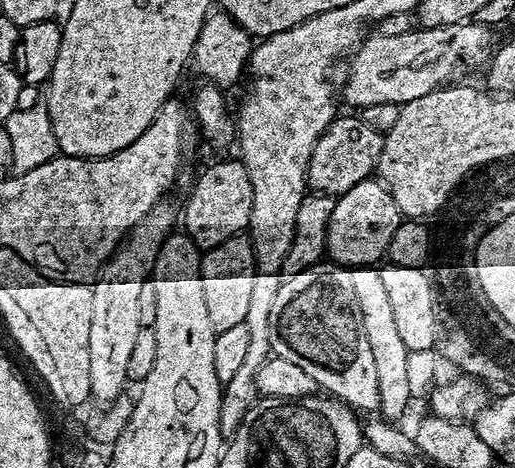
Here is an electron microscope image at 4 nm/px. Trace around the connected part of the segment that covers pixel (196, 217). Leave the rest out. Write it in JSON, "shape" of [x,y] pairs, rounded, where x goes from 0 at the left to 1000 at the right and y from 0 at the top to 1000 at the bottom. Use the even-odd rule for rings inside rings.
{"shape":[[[466,338],[437,340],[431,348],[414,348],[375,391],[367,419],[359,425],[355,442],[355,476],[359,468],[357,500],[365,502],[384,530],[404,532],[423,528],[441,506],[466,502],[482,487],[487,472],[487,378],[480,378],[480,361]]]}

